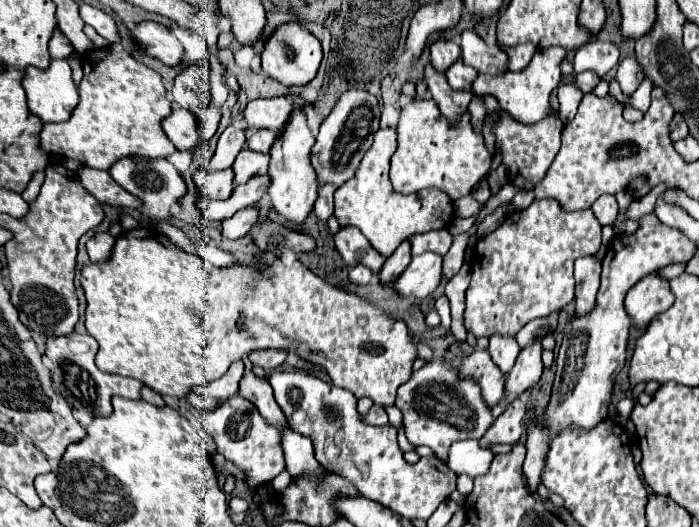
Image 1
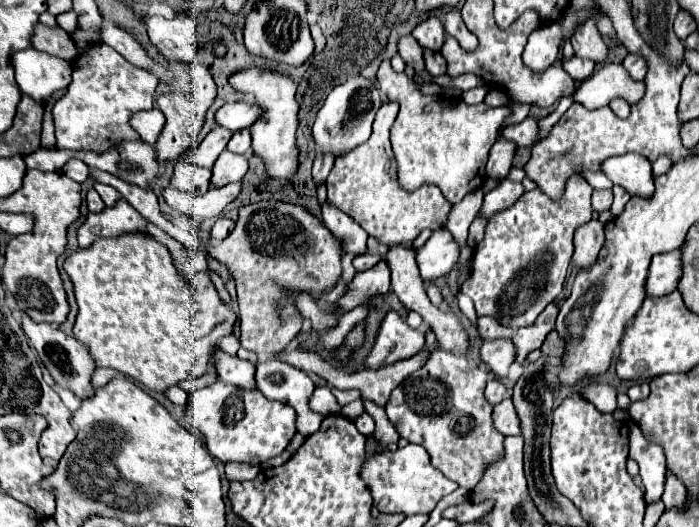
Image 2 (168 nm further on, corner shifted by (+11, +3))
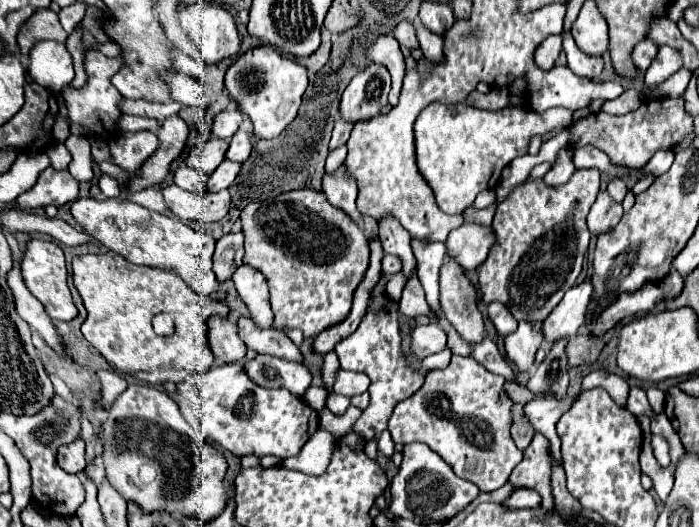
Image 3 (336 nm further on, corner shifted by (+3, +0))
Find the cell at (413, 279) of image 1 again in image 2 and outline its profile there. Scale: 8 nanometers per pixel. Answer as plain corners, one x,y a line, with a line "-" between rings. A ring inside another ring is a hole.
441,228
435,230
433,236
415,250
415,258
423,282
433,282
439,276
449,274
459,258
459,246
455,244
453,236
445,228

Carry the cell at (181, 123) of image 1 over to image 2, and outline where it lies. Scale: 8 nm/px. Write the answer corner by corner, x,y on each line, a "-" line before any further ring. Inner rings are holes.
153,108
153,110
147,110
147,112
137,112
133,118
131,118
131,126
139,132
139,136
149,142
151,146
155,146
163,126
165,126
165,116
161,114
161,110

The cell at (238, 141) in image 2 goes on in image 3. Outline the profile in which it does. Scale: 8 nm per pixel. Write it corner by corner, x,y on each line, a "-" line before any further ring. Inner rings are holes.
239,129
239,131
231,137
231,141
229,141
229,149
227,149
227,153
225,153
225,159
243,163
243,161
249,157
251,147
253,147
253,145
251,145
249,133
243,131
243,129

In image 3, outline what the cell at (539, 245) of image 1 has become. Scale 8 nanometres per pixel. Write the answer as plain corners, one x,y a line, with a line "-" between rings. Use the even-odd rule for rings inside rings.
575,169
573,177
557,187
549,187
543,179
527,179
517,185
505,201
497,205
497,213
493,219
493,229
497,233
497,245
491,249
487,261
479,267
479,291
483,303
501,301
513,313
517,321
527,319
533,323
541,323
555,305
563,299
565,291
571,289
581,273
583,257
589,247
589,229
587,229
587,213
595,203
599,193
599,173
597,169

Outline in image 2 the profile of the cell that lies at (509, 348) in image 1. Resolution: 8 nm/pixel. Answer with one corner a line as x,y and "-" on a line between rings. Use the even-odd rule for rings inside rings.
487,316
479,318
477,330
479,330
479,336
481,336
485,342
501,340
501,338
511,338
511,334
513,334
511,328
505,328
505,326
501,326
499,322
495,322
493,318
487,318

